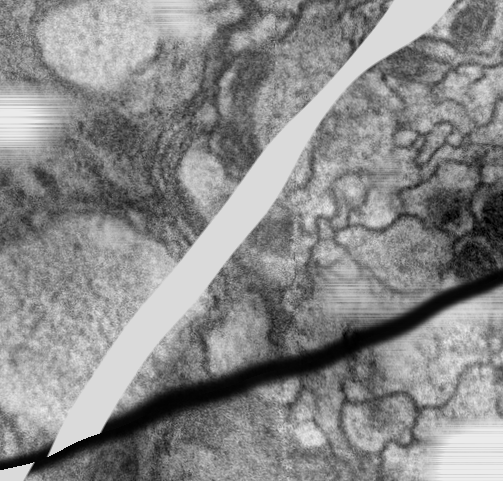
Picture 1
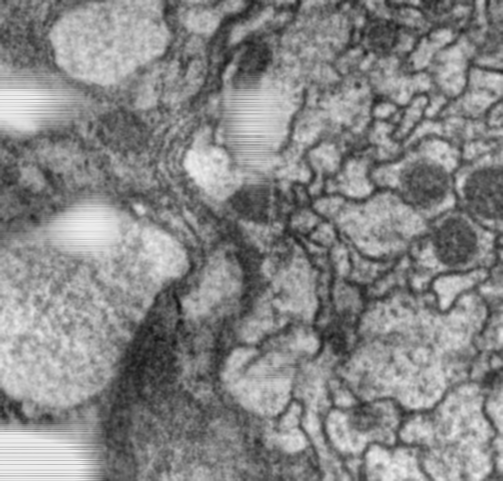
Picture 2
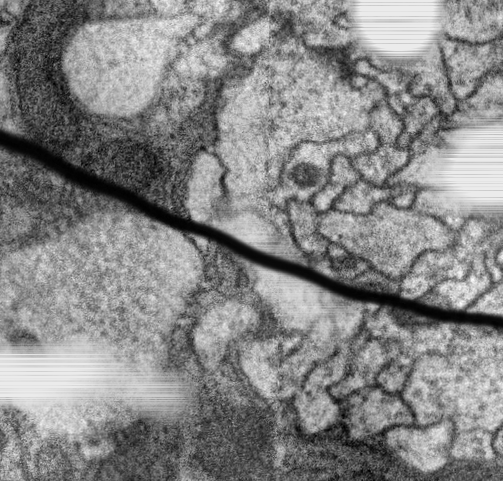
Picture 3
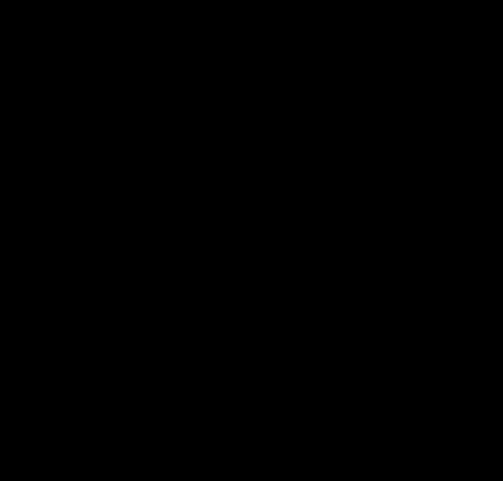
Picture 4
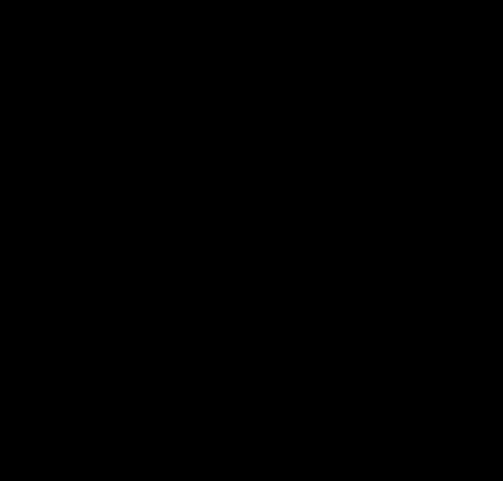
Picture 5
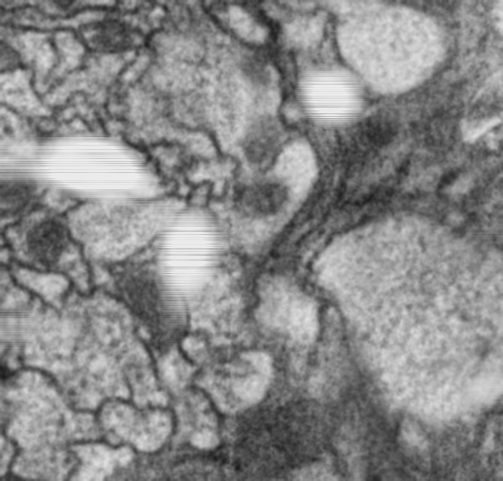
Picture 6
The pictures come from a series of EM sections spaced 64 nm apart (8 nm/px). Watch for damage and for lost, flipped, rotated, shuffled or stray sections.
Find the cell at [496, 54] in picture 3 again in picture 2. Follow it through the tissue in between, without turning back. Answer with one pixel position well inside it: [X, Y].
[452, 62]

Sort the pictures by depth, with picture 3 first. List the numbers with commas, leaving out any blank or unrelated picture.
3, 6, 1, 2

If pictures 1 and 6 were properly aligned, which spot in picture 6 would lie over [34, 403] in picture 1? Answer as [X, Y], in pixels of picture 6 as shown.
[464, 391]

